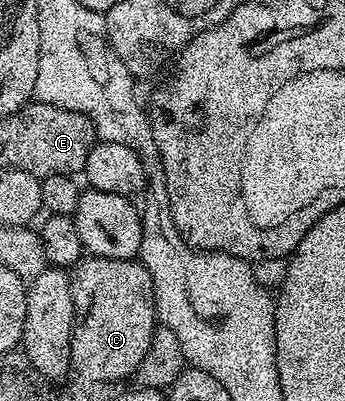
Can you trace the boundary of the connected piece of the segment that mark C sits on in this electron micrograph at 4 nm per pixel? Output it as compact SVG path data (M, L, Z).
M84 256L70 274L75 308L71 368L87 381L134 378L157 328L155 288L142 261Z

